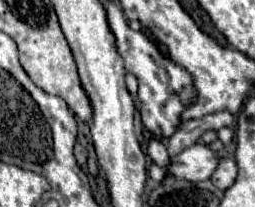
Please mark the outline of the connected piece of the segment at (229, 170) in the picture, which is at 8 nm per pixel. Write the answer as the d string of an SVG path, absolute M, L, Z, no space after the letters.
M221 158L217 170L211 178L213 186L217 186L219 190L227 190L235 182L235 178L237 178L237 164L229 158Z

